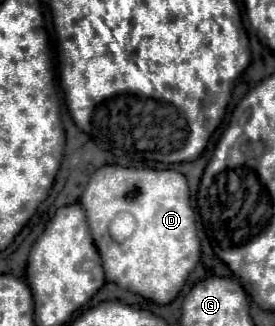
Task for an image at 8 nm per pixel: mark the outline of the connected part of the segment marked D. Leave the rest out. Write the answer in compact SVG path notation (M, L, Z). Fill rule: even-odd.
M108 164L90 176L80 206L86 212L90 234L102 256L106 280L156 304L170 304L202 254L184 174L176 170L124 168ZM118 212L130 212L136 218L136 230L132 238L122 244L106 242L106 238L110 238L108 224Z

